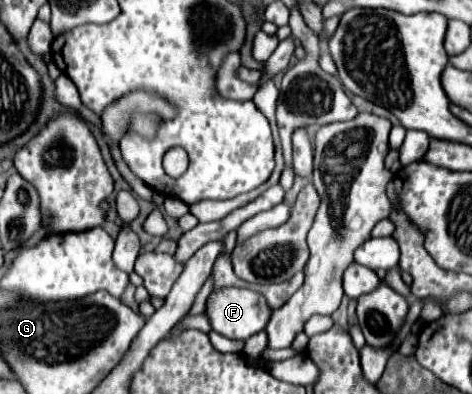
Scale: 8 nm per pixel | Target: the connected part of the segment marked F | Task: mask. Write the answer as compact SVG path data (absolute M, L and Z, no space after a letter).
M221 289L207 299L213 331L229 339L247 341L265 329L271 309L263 295L249 289Z

